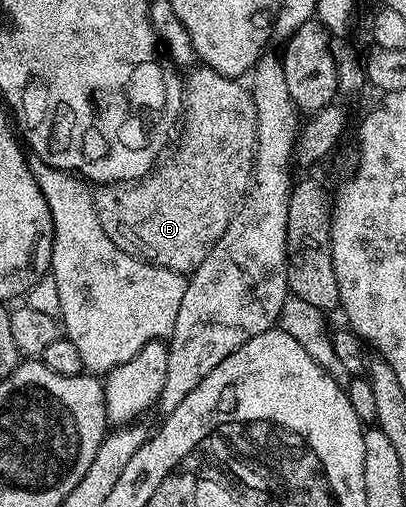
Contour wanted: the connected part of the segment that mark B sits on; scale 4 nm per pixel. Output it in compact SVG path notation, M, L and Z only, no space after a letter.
M199 65L188 70L183 79L183 114L175 152L173 147L150 175L130 183L108 183L94 192L101 229L105 229L117 249L144 263L180 273L194 273L201 261L209 257L247 194L255 169L257 109L253 109L250 90L239 83L242 82L238 78L217 73L211 67Z

